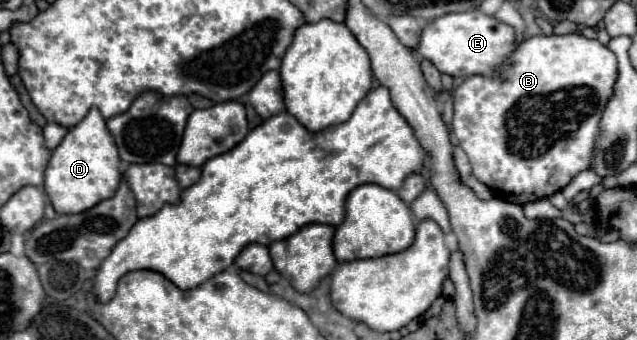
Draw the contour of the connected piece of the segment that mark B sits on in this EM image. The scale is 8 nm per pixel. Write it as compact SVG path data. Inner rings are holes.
M567 34L567 36L533 36L523 40L521 44L517 44L517 48L511 52L511 56L501 64L501 68L493 74L493 76L469 76L465 78L453 92L453 104L455 104L455 114L453 114L453 132L459 140L459 146L465 150L465 154L469 156L471 168L473 168L473 176L487 184L493 194L497 196L523 196L523 194L533 194L533 198L545 198L549 194L559 192L561 188L565 188L571 178L583 170L589 168L591 162L591 152L593 152L593 144L599 132L599 120L603 114L603 108L613 92L613 84L617 80L617 58L615 54L607 48L601 46L597 40L589 40L585 36L579 34Z

